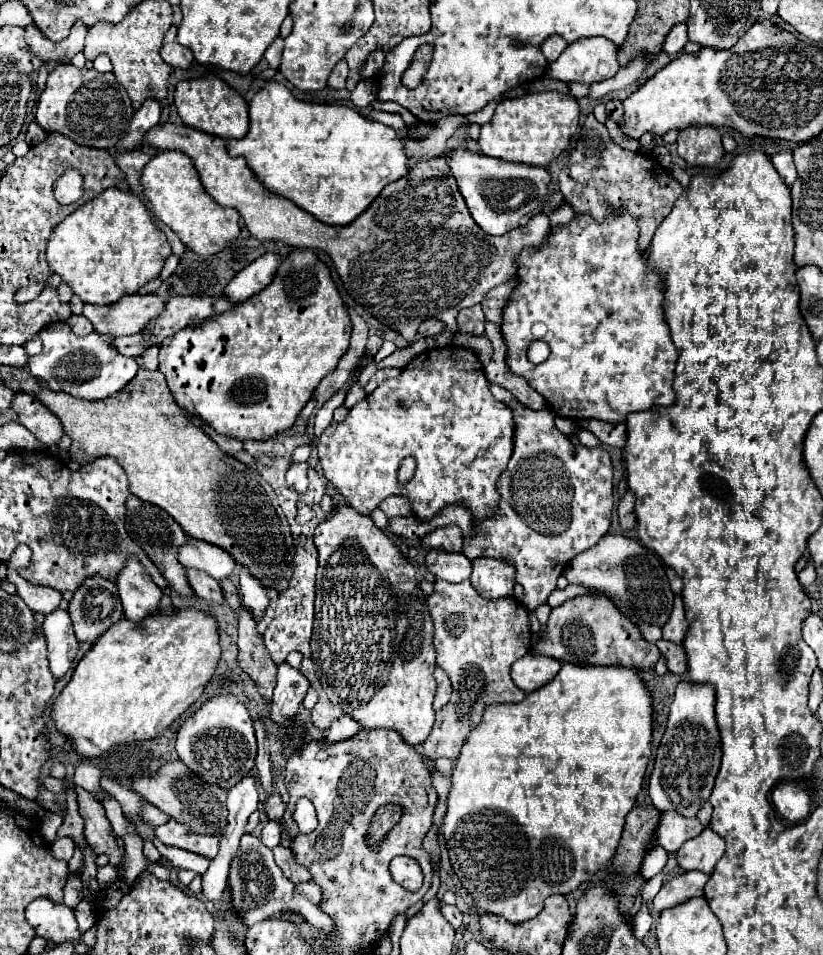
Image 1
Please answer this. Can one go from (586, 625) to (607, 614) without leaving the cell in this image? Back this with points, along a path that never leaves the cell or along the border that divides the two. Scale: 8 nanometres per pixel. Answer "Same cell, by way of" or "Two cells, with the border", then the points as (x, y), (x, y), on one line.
Same cell, by way of (595, 614)

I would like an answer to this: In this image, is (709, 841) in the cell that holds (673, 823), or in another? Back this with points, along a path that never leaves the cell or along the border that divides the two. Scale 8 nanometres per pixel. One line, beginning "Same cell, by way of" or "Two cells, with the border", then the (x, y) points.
Two cells, with the border (676, 851), (679, 850), (679, 848), (687, 840), (690, 840), (691, 838), (700, 835), (700, 833), (706, 827)

